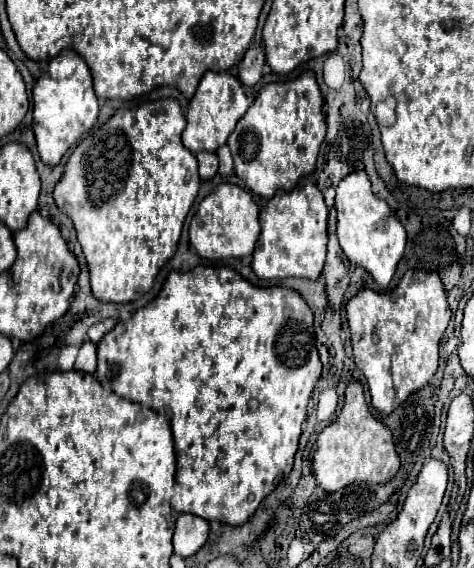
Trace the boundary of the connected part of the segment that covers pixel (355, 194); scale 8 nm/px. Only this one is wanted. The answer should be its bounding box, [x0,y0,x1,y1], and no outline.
[336,169,406,289]

